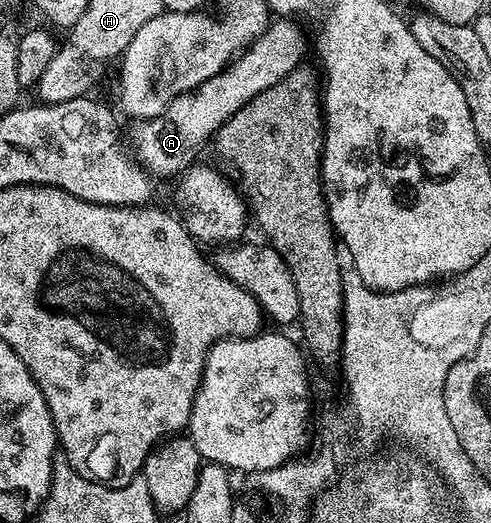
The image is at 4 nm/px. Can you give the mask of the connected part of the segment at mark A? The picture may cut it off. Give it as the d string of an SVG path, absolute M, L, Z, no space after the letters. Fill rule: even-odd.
M280 17L269 22L268 27L256 38L256 42L239 52L232 62L206 81L195 91L187 91L170 103L162 117L142 119L132 131L130 150L137 163L153 177L179 176L197 162L196 154L213 142L215 133L242 105L246 105L258 93L278 85L278 81L305 62L304 50L310 47L310 39L304 36L299 22Z

